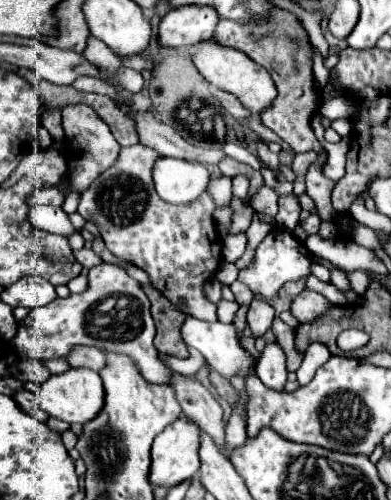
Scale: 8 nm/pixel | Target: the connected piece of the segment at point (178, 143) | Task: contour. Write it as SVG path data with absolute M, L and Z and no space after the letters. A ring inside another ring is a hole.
M135 113L131 117L137 123L141 143L147 147L153 147L161 155L199 161L199 163L219 163L225 155L223 151L217 151L217 149L199 149L187 143L173 127L167 127L161 121L153 121L153 113Z

